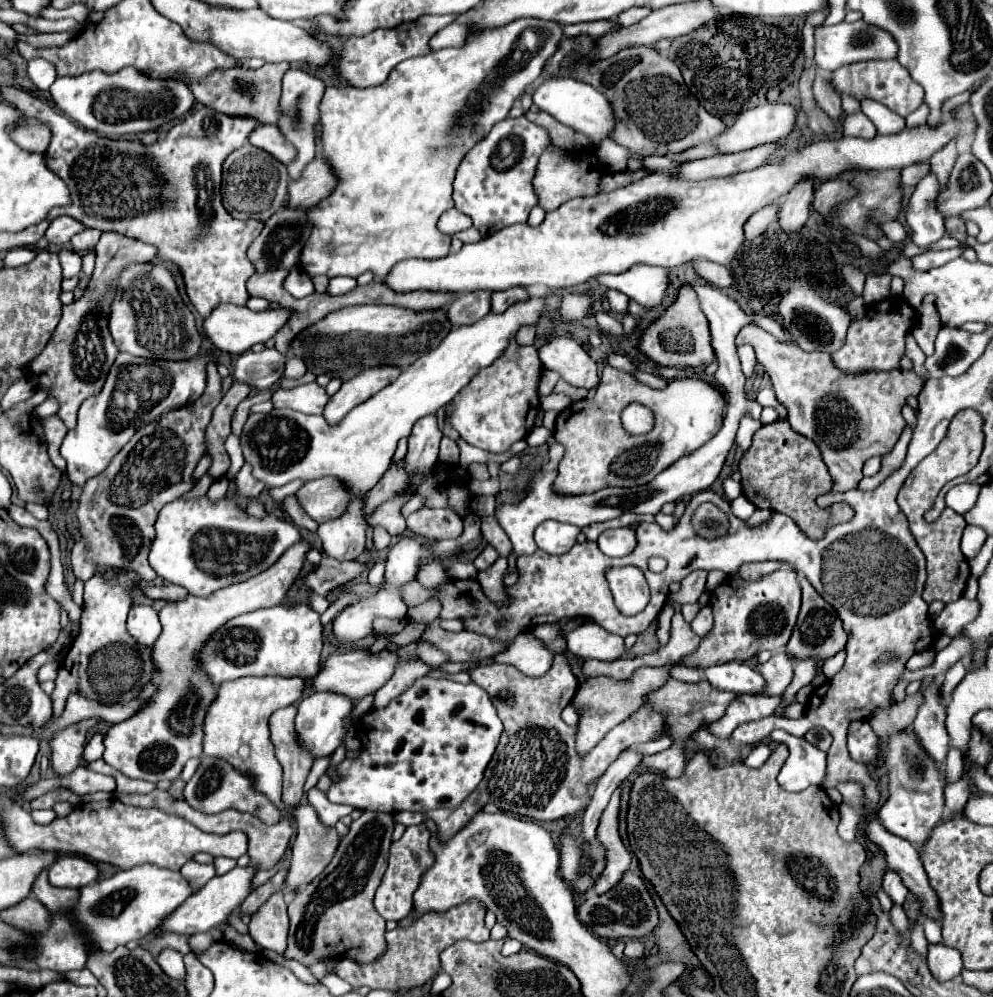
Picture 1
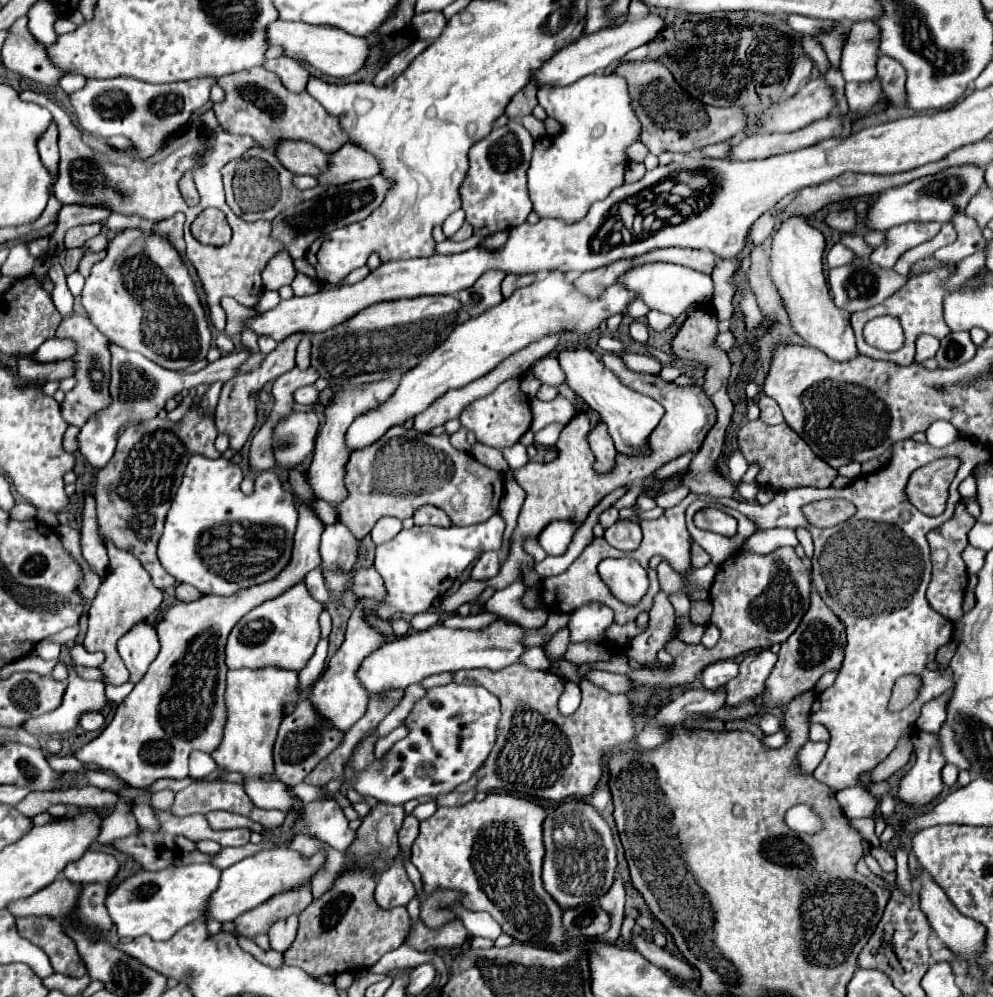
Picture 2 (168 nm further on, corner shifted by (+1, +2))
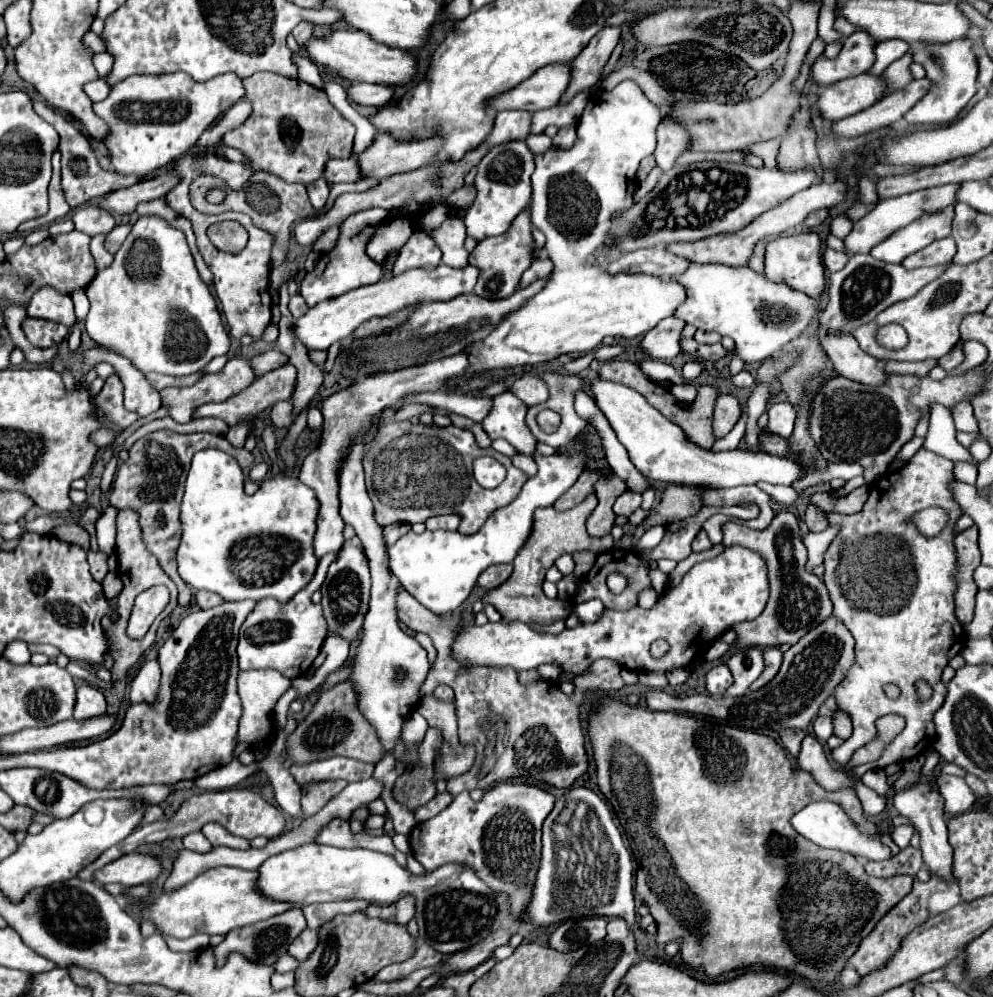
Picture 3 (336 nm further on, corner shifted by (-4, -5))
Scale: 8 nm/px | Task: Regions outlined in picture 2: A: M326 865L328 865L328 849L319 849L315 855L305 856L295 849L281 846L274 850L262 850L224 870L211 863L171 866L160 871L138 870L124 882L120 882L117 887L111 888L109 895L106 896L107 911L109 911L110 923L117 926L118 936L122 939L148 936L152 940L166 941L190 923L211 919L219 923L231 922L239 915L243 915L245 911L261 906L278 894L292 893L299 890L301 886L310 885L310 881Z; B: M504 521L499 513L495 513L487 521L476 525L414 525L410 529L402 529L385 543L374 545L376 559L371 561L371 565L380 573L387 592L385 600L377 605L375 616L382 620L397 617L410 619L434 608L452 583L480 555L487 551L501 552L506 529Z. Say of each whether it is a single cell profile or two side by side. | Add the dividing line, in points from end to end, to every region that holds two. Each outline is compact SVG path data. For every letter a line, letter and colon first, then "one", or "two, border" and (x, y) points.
A: two, border (222, 870), (217, 889), (206, 903), (205, 917), (207, 919)
B: one

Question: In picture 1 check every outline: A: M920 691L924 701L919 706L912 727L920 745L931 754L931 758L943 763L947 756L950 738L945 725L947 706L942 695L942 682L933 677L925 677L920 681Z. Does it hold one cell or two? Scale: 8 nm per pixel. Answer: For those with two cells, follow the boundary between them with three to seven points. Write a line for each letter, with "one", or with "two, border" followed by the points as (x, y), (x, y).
A: one

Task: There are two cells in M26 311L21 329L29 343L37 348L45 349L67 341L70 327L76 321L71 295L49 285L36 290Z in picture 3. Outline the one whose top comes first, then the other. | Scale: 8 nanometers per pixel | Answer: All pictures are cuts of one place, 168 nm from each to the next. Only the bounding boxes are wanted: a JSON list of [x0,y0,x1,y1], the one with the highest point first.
[[26,285,76,327],[21,317,70,348]]

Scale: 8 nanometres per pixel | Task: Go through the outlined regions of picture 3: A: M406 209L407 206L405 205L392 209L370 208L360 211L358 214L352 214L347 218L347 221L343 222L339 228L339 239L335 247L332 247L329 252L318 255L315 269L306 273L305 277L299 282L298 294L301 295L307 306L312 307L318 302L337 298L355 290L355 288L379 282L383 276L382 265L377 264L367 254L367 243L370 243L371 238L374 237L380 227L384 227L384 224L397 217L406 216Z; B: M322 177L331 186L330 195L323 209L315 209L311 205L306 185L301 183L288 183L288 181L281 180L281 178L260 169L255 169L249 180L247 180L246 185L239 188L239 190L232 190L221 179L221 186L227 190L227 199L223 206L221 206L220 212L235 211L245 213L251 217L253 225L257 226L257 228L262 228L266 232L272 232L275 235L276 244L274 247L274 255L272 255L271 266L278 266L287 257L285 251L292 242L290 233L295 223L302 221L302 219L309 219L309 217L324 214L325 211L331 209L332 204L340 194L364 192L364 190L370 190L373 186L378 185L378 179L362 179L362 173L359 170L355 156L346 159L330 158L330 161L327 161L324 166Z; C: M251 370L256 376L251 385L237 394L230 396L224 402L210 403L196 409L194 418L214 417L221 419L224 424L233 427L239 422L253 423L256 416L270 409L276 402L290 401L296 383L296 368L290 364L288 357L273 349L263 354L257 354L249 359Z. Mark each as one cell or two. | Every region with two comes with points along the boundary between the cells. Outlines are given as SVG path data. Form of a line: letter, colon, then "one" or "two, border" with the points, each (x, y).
A: one
B: two, border (361, 179), (351, 182), (337, 182), (331, 186)
C: two, border (289, 362), (272, 369), (256, 377)

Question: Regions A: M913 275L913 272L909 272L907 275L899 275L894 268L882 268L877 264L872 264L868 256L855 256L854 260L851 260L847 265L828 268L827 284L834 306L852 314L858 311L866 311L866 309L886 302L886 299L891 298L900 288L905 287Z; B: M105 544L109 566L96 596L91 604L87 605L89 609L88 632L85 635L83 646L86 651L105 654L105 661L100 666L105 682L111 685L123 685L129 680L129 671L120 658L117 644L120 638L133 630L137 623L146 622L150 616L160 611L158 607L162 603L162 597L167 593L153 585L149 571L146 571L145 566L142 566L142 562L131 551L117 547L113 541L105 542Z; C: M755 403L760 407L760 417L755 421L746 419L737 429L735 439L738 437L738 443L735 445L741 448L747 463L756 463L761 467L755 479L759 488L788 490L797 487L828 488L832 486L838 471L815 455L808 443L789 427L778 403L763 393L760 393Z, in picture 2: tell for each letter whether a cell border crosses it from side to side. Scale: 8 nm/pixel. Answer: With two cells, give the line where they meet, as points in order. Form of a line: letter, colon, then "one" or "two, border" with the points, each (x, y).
A: one
B: one
C: two, border (759, 418), (767, 424), (785, 422)

